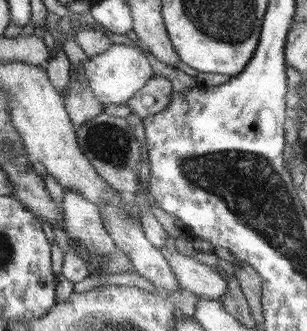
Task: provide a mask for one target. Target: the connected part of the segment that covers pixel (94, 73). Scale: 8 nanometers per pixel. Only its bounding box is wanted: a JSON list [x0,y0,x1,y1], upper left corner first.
[82,44,154,107]

